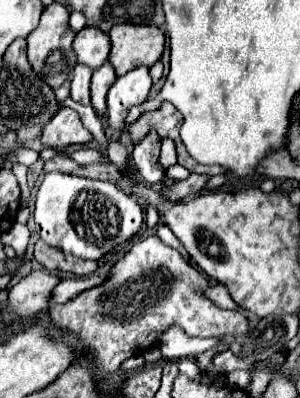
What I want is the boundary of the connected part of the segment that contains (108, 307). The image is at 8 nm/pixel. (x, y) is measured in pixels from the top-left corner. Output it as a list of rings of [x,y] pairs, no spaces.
[[[149,236],[149,238],[133,244],[133,248],[113,266],[111,272],[113,272],[113,276],[103,286],[85,290],[71,302],[67,302],[63,306],[53,306],[49,312],[55,326],[71,330],[77,336],[81,336],[81,340],[91,348],[91,352],[95,356],[93,358],[95,368],[101,374],[115,372],[127,358],[141,354],[147,348],[155,346],[159,342],[163,330],[173,324],[179,324],[189,336],[197,336],[197,338],[231,338],[231,336],[239,338],[249,332],[245,316],[241,316],[239,312],[221,310],[215,304],[211,304],[209,300],[205,300],[199,292],[195,292],[197,288],[207,288],[209,286],[207,280],[189,262],[185,262],[177,250],[163,244],[159,240],[159,236]]]

